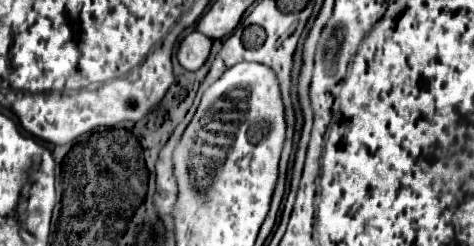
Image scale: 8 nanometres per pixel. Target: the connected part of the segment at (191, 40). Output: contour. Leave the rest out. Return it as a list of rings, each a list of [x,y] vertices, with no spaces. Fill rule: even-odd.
[[[192,32],[180,42],[176,58],[182,68],[198,70],[204,64],[204,60],[208,58],[210,48],[212,48],[212,40],[208,40],[200,32]]]

